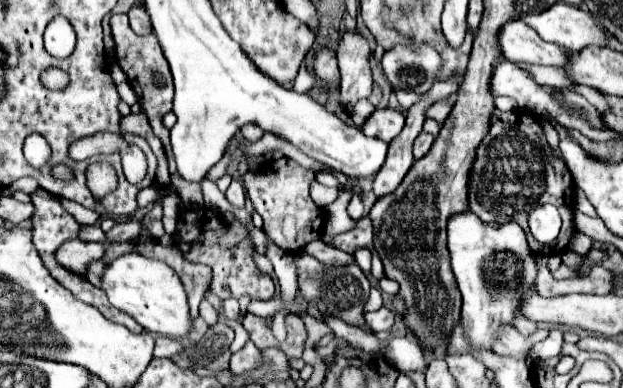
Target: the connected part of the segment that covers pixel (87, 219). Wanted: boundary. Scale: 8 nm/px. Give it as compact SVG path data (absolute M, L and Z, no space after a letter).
M60 200L60 202L64 206L64 210L68 214L72 214L76 218L76 222L80 222L80 224L96 224L96 220L100 218L94 210L88 210L88 208L80 206L78 202L70 202L70 200Z

